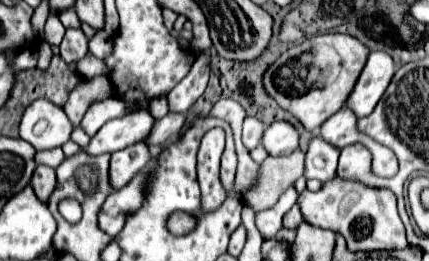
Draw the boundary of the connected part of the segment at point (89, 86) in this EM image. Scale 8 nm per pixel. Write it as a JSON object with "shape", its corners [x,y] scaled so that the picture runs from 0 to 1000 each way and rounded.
{"shape":[[[217,291],[189,307],[161,360],[147,421],[156,452],[170,467],[170,483],[184,483],[198,421],[231,383],[245,383],[259,360],[254,345],[254,307],[245,291]]]}

